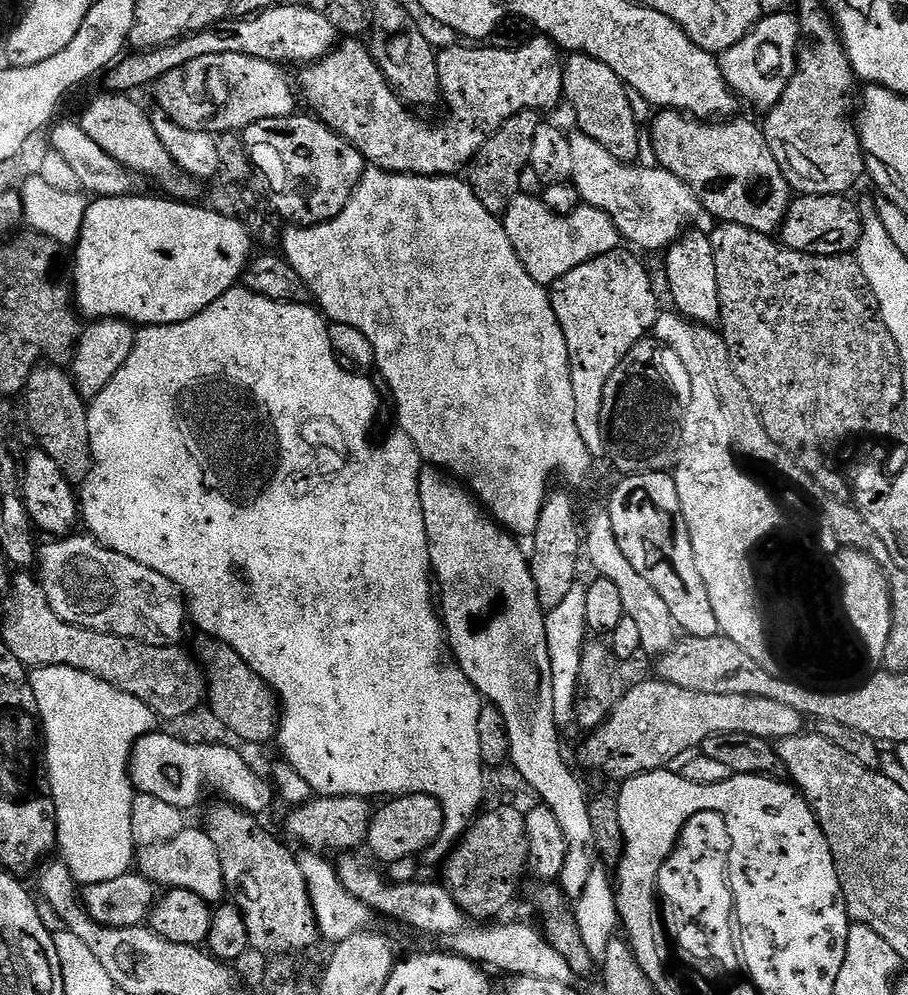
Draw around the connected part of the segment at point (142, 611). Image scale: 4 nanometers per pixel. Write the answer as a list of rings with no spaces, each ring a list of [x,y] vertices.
[[[73,534],[53,539],[38,552],[38,582],[58,618],[79,628],[102,634],[134,638],[150,646],[183,645],[184,623],[190,617],[180,590],[162,578],[158,570],[126,558],[104,544],[96,543],[91,534]]]

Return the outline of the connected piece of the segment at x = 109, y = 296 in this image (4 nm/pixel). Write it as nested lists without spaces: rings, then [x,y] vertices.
[[[136,195],[102,196],[93,199],[88,204],[80,230],[80,239],[74,245],[76,256],[74,252],[74,267],[70,272],[74,285],[74,304],[81,317],[87,318],[89,321],[126,320],[133,326],[145,328],[177,324],[194,318],[194,314],[202,314],[202,310],[206,310],[206,306],[218,302],[218,298],[222,298],[222,294],[226,294],[231,288],[235,288],[241,283],[244,269],[248,267],[249,260],[254,256],[254,251],[252,252],[254,237],[235,216],[227,215],[220,210],[211,212],[210,209],[199,208],[196,204],[179,204],[176,200],[163,200],[160,196]]]

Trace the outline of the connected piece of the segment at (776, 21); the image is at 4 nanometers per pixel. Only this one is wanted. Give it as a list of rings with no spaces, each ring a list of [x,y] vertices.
[[[791,11],[764,16],[730,50],[719,57],[720,69],[726,82],[741,101],[749,100],[756,108],[767,110],[780,101],[788,79],[796,71],[796,57],[800,47],[800,22]]]

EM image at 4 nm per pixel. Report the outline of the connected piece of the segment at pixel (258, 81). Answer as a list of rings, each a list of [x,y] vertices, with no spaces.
[[[206,54],[206,58],[194,58],[194,62],[186,62],[186,66],[178,66],[178,70],[170,70],[154,85],[156,100],[160,103],[159,111],[169,116],[178,126],[186,130],[199,132],[243,133],[245,128],[254,126],[254,122],[262,122],[266,118],[282,118],[293,115],[297,111],[298,92],[294,80],[286,76],[281,65],[272,64],[262,58],[250,58],[246,54]]]

